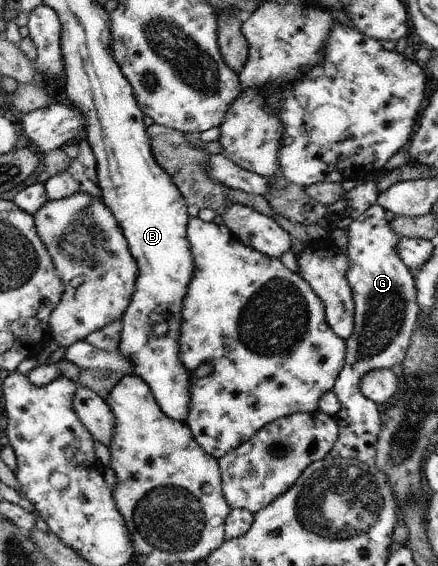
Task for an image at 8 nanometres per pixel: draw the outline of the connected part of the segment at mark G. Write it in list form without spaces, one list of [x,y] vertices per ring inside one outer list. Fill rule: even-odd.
[[[376,203],[347,226],[348,244],[345,248],[350,268],[346,280],[355,302],[354,332],[345,340],[346,364],[333,388],[341,409],[334,416],[339,437],[329,455],[332,458],[350,458],[364,464],[372,464],[375,459],[376,442],[383,424],[379,406],[362,394],[360,380],[368,372],[390,370],[404,360],[420,314],[414,275],[396,250],[401,236],[392,230],[389,221],[388,212]]]

